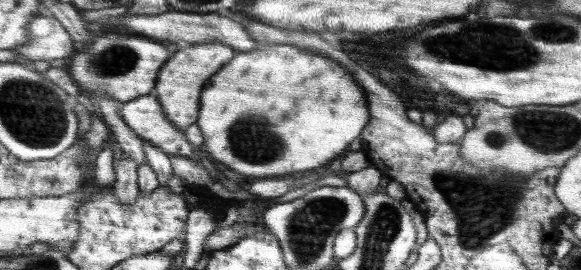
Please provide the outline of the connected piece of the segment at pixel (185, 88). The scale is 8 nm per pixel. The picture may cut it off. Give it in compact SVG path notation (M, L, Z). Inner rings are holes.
M219 41L201 42L174 53L173 58L160 70L156 81L157 100L163 105L168 118L182 130L196 123L200 115L200 96L204 92L204 87L213 74L218 72L217 69L221 69L223 63L231 61L233 55L235 49L229 45L223 45Z

